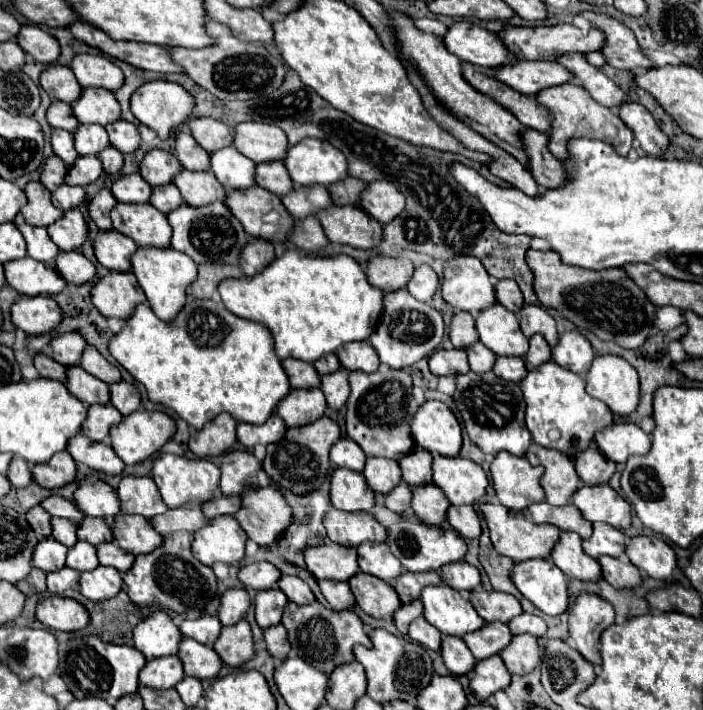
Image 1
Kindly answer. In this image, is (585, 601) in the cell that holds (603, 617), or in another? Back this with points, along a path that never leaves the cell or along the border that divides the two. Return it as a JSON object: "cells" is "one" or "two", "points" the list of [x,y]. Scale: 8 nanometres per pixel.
{"cells":"one","points":[[592,611]]}

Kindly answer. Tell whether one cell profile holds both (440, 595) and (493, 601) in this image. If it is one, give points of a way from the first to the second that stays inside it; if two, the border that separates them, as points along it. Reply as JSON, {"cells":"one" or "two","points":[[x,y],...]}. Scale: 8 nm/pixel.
{"cells":"two","points":[[468,596],[468,599],[471,601],[471,604],[474,604],[475,610],[477,610],[479,616],[483,617],[483,620],[486,623]]}

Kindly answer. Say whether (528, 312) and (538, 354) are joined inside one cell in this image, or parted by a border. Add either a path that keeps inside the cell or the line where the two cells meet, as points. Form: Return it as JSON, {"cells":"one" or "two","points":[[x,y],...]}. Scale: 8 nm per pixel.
{"cells":"two","points":[[529,339],[531,339],[534,335],[541,335],[543,336],[543,338],[545,338],[545,340],[547,340],[549,346],[552,347]]}

